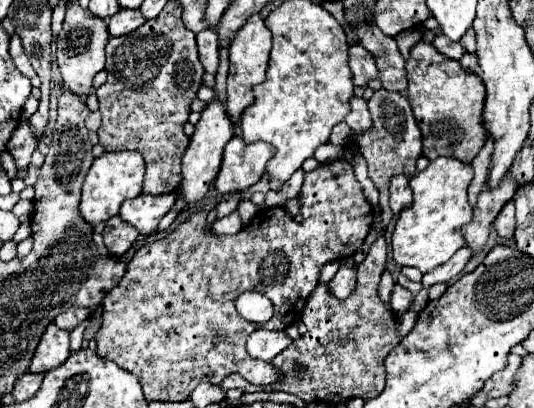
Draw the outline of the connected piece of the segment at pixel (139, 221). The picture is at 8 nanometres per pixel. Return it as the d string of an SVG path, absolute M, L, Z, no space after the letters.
M141 194L133 200L125 200L121 204L121 212L119 216L135 226L143 236L155 232L159 220L173 208L177 200L177 194L159 194L159 196L151 196L151 194Z

